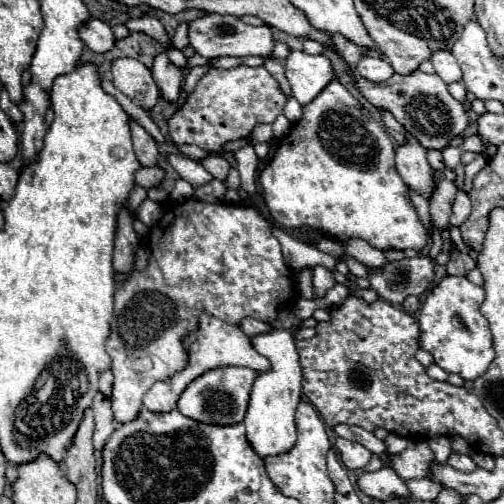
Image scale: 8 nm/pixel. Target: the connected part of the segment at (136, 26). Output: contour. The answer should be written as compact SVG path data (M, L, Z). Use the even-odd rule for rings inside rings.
M142 15L142 17L138 17L138 19L128 19L128 21L126 21L126 27L128 27L130 31L144 31L146 35L158 39L162 45L166 45L166 47L170 49L170 37L166 35L162 23L156 21L154 17Z

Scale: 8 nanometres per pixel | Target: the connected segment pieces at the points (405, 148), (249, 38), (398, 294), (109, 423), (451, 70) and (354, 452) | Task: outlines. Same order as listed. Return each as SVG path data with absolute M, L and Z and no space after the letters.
M406 133L408 143L400 145L396 151L396 169L402 177L402 181L416 193L420 193L424 199L430 201L430 197L436 191L434 183L434 169L430 167L426 159L426 149L418 147L418 141Z
M206 15L206 17L192 21L188 29L188 41L190 41L190 47L196 49L196 53L206 59L224 57L224 55L248 57L248 55L270 55L272 53L270 51L272 31L268 25L254 27L232 15Z
M414 257L390 261L380 273L368 275L372 289L388 303L402 305L408 295L420 297L434 279L434 263L430 257Z
M98 393L94 397L94 421L96 421L96 429L94 429L94 449L102 449L106 439L112 435L112 431L116 429L116 421L114 421L114 413L110 407L110 399L104 393Z
M436 51L430 61L432 61L436 73L438 73L446 83L462 81L462 69L460 69L458 61L454 59L454 55L452 55L450 51Z
M338 437L338 441L336 441L336 451L340 453L342 463L348 469L352 469L352 471L362 469L370 461L370 457L372 457L372 453L364 445L348 441L348 439L342 439L342 437Z

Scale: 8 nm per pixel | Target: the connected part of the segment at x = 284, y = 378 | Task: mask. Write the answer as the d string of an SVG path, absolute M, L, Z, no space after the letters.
M274 329L268 335L256 335L252 337L252 343L258 353L262 353L270 363L272 369L266 373L260 373L254 381L250 403L246 411L246 437L252 449L258 453L260 459L288 453L296 443L296 425L294 425L294 413L302 399L302 369L298 363L298 353L294 345L294 337L290 331Z

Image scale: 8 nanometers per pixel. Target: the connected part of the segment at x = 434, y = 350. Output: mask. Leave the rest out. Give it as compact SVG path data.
M444 277L426 297L426 303L420 309L420 343L422 349L430 351L436 365L446 373L456 373L462 379L474 381L484 375L488 365L494 359L492 335L488 321L480 313L484 301L484 289L470 283L466 277Z

